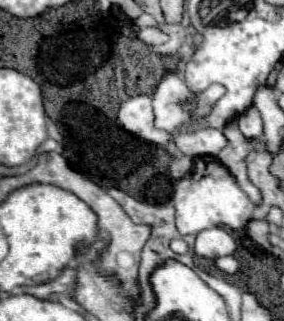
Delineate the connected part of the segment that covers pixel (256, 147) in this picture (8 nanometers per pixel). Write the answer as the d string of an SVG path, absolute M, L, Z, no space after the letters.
M231 119L231 123L227 123L227 127L221 129L223 135L227 137L227 147L219 153L219 161L231 171L231 175L237 179L239 187L251 197L251 201L257 205L261 201L259 189L253 187L247 179L247 155L251 151L261 151L265 149L263 141L247 141L247 137L243 137L243 133L239 131L237 119Z

